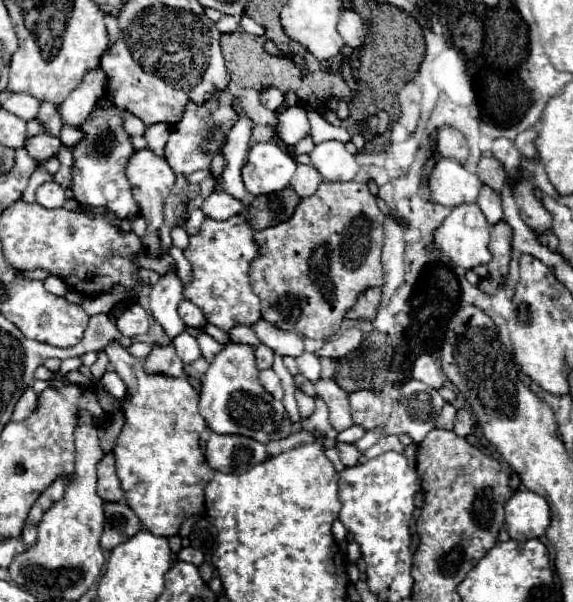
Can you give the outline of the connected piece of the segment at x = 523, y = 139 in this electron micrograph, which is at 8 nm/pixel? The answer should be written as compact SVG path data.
M528 128L522 134L518 134L518 138L514 140L514 146L518 148L518 152L522 156L526 156L528 160L536 160L536 146L534 146L534 138L536 138L536 130Z

